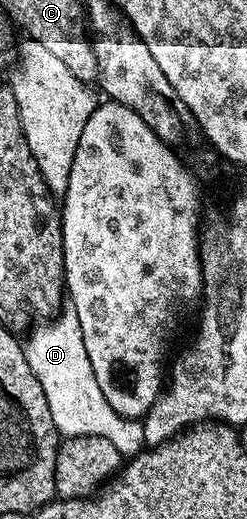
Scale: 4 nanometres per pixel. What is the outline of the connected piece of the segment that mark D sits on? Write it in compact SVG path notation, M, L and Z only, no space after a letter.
M64 309L58 316L39 324L31 339L26 339L25 349L29 368L33 368L37 380L41 380L41 388L45 388L49 413L60 435L69 438L105 436L105 440L113 440L114 446L125 456L134 456L144 449L142 421L122 418L115 412L109 400L105 400L105 392L101 392L97 376L93 376L93 364L89 364L89 356L85 352L85 340L81 336L75 309Z

